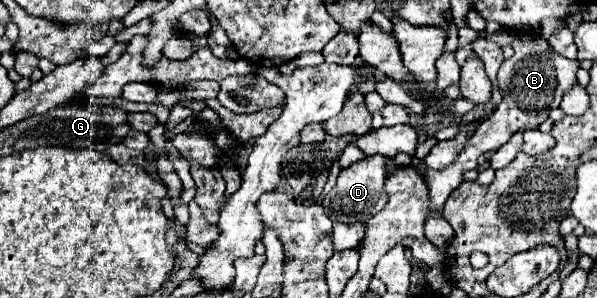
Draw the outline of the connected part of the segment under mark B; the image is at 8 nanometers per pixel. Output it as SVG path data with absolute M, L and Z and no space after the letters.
M517 36L513 40L515 54L505 60L499 68L499 90L501 104L497 110L475 130L475 134L465 144L463 152L457 160L445 170L427 170L427 184L431 188L431 210L441 210L449 198L449 194L461 184L461 176L465 170L475 168L475 160L485 152L499 150L513 134L517 134L525 126L539 126L547 120L549 112L559 108L561 98L575 88L577 84L577 60L569 60L559 56L543 38Z

